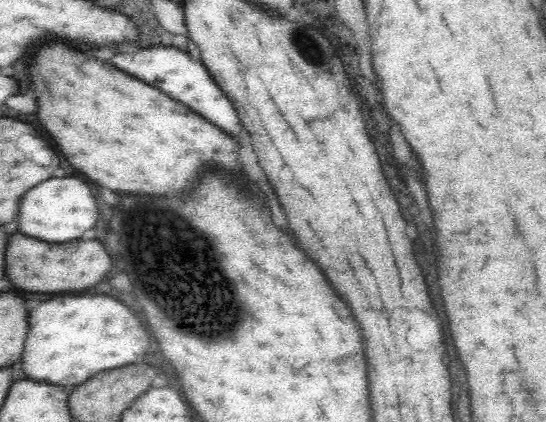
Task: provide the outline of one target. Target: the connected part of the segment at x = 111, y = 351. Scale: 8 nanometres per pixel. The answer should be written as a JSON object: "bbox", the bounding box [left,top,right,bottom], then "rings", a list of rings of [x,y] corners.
{"bbox":[21,294,148,389],"rings":[[[106,294],[58,296],[30,310],[21,360],[28,379],[71,389],[95,374],[136,363],[148,350],[146,324],[128,304]]]}

